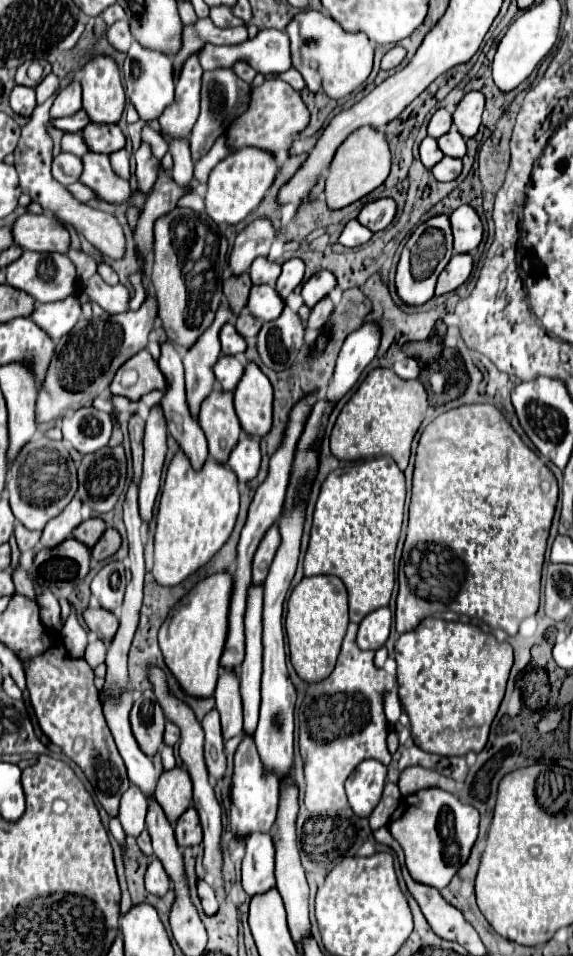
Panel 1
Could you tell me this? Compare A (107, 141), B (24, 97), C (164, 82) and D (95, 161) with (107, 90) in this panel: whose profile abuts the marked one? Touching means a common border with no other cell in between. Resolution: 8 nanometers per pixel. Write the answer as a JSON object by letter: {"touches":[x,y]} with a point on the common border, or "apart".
{"A":{"touches":[103,124]},"B":"apart","C":{"touches":[124,93]},"D":"apart"}

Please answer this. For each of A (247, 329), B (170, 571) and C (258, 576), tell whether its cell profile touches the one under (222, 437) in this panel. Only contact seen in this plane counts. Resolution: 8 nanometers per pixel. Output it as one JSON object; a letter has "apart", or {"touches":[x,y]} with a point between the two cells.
{"A":"apart","B":{"touches":[217,461]},"C":"apart"}

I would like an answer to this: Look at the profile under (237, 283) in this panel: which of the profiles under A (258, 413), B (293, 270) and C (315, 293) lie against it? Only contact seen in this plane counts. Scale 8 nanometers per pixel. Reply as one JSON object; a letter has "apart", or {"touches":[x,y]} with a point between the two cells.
{"A":"apart","B":"apart","C":"apart"}

